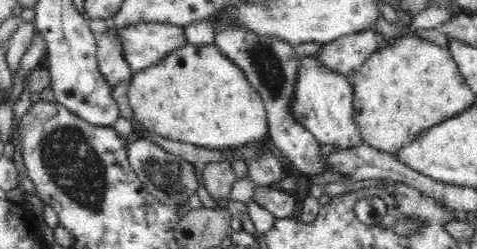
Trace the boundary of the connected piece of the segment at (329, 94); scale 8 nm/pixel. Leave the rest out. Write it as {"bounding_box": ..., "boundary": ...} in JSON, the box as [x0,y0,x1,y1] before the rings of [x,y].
{"bounding_box":[291,56,364,149],"boundary":[[[317,56],[300,58],[299,75],[294,100],[291,104],[294,118],[301,126],[307,128],[319,143],[338,146],[342,149],[352,149],[364,141],[354,120],[353,86],[350,78],[329,71],[329,68],[325,68],[317,61]]]}

